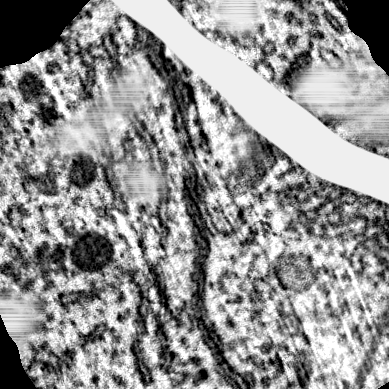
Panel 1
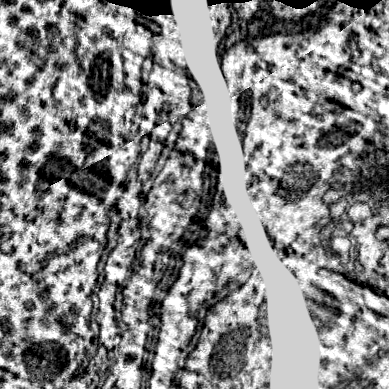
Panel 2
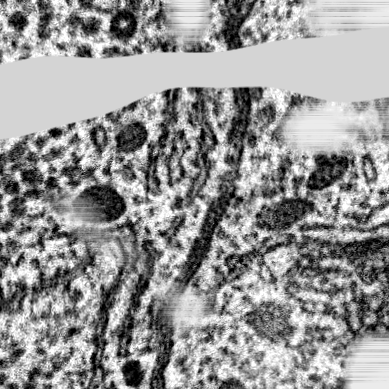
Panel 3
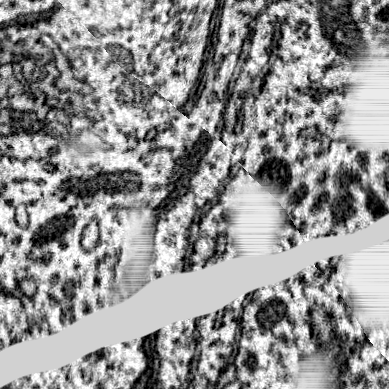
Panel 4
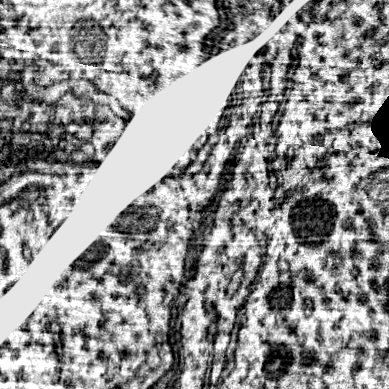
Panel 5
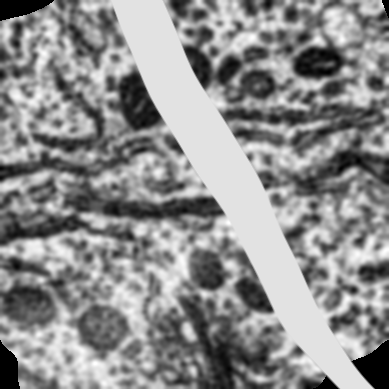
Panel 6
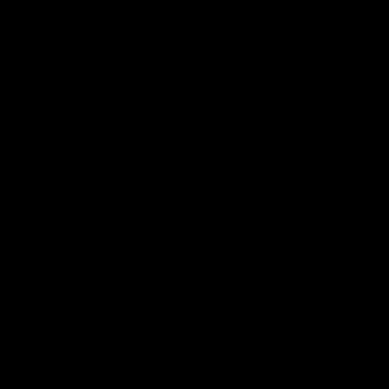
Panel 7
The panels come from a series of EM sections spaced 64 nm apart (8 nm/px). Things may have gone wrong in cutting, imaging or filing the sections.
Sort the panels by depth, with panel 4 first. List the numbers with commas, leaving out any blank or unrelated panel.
4, 1, 3, 5, 6, 2

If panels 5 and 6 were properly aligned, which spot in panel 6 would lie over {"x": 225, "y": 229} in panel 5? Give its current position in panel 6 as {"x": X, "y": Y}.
{"x": 179, "y": 190}

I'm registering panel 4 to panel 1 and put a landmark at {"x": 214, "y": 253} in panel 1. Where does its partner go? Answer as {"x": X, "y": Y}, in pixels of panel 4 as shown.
{"x": 191, "y": 137}

